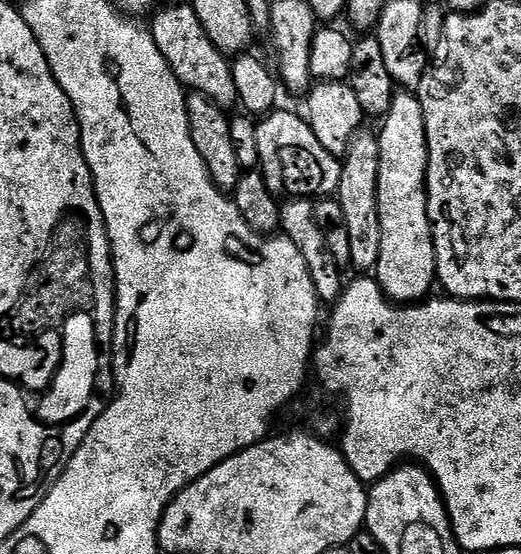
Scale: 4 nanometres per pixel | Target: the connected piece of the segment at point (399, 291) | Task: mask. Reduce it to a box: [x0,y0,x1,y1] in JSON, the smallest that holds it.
[375,91,437,306]

